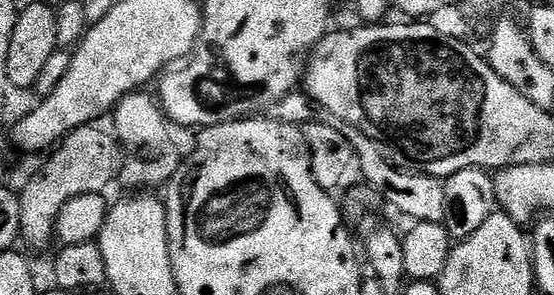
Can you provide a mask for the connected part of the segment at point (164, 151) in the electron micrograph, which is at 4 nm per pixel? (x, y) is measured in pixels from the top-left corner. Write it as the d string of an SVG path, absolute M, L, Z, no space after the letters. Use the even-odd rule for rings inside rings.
M146 91L128 93L112 110L112 133L124 150L120 181L130 191L154 191L157 190L157 185L165 186L184 160L183 154L178 154L178 149L170 138L171 122L167 121L161 104L151 94L150 97Z

